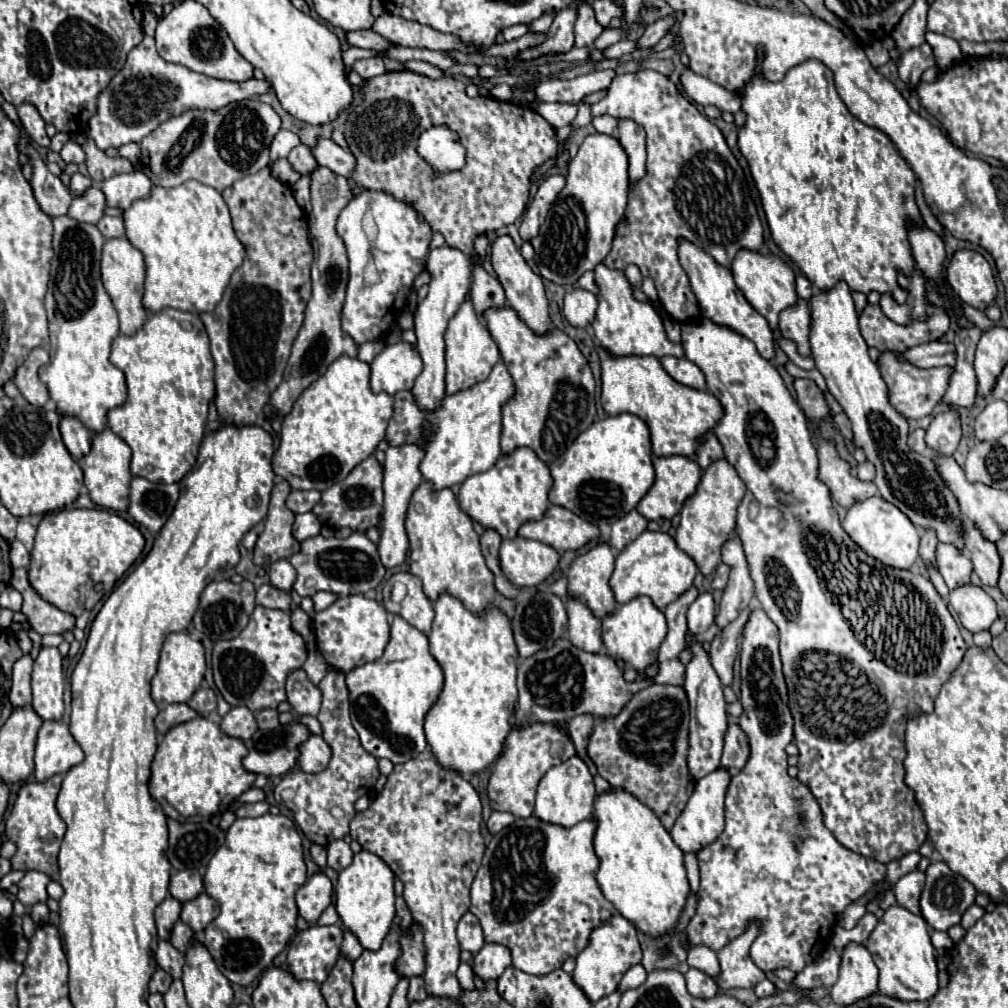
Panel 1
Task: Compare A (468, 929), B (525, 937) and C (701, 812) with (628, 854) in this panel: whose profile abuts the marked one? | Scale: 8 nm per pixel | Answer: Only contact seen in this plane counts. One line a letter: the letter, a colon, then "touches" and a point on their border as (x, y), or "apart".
A: apart
B: touches (598, 867)
C: touches (675, 842)

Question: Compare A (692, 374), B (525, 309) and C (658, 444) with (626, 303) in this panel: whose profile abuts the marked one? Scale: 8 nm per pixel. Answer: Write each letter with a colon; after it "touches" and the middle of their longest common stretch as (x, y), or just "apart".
A: touches (672, 356)
B: apart
C: touches (626, 356)

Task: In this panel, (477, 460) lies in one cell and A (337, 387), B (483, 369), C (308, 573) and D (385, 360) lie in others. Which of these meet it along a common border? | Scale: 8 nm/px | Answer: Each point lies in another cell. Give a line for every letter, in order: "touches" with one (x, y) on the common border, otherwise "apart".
A: touches (391, 417)
B: touches (475, 382)
C: apart
D: touches (401, 390)

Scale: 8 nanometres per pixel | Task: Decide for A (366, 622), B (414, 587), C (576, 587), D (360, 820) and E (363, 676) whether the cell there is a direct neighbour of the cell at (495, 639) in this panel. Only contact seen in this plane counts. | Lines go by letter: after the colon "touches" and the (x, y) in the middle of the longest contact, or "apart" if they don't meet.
A: apart
B: touches (433, 619)
C: apart
D: touches (443, 766)
E: touches (439, 692)

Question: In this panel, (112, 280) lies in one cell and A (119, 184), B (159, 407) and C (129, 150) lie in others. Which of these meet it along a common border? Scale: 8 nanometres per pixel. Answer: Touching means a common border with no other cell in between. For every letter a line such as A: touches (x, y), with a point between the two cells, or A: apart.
A: apart
B: touches (137, 330)
C: apart

